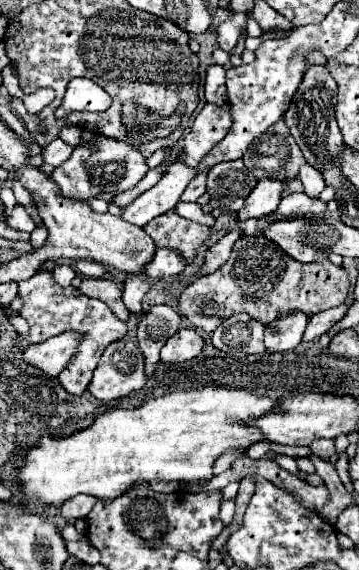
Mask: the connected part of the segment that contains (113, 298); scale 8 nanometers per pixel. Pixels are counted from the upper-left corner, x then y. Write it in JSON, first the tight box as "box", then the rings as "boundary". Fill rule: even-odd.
{"box":[81,279,129,321],"boundary":[[[85,279],[81,283],[81,293],[87,293],[89,297],[97,297],[97,299],[103,299],[109,309],[121,319],[121,321],[127,321],[129,319],[129,309],[123,305],[123,299],[121,299],[121,289],[117,287],[117,283],[109,281],[109,279]]]}

